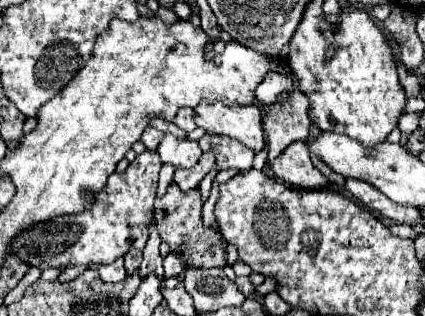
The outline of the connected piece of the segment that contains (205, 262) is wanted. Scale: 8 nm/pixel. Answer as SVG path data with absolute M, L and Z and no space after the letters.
M172 182L168 186L168 192L162 198L156 198L154 202L156 230L162 242L166 242L172 252L182 254L184 268L222 268L226 266L228 242L222 238L222 234L216 228L208 228L202 224L202 204L204 202L198 188L182 192Z

